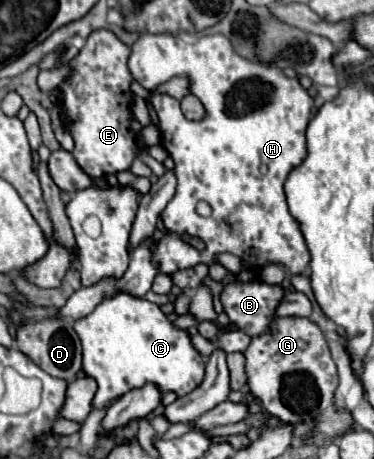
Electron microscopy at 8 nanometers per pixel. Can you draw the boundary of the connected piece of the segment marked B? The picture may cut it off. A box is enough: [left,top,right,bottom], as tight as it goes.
[220,279,282,337]

